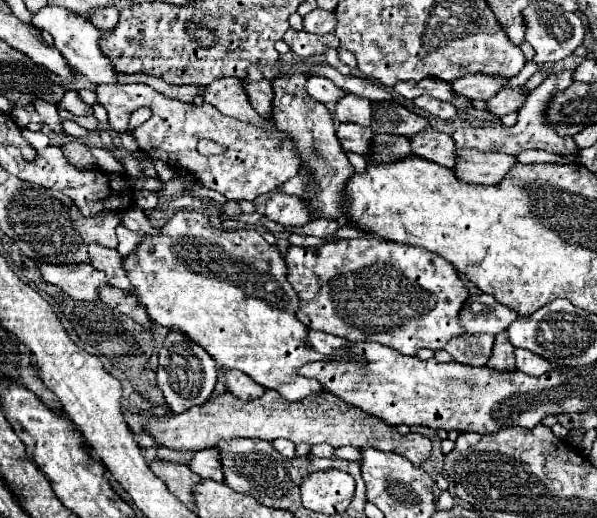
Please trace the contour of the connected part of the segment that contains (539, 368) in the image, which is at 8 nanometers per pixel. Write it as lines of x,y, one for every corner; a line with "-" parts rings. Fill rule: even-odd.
516,348
516,350
514,350
514,356
516,356
516,368
522,370
524,374
530,374
530,376
540,376
540,374
544,374
546,370
552,368
550,362
542,360
538,354
534,354
534,352
530,352
530,350

